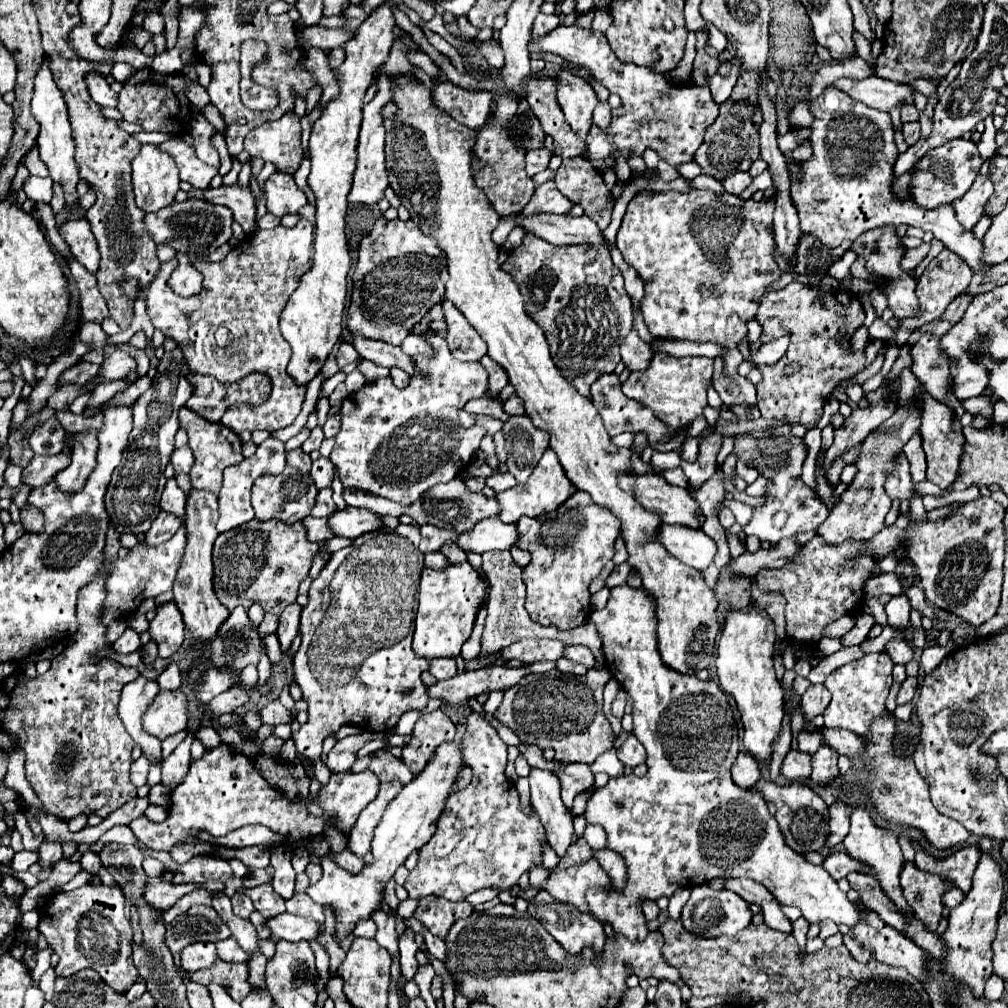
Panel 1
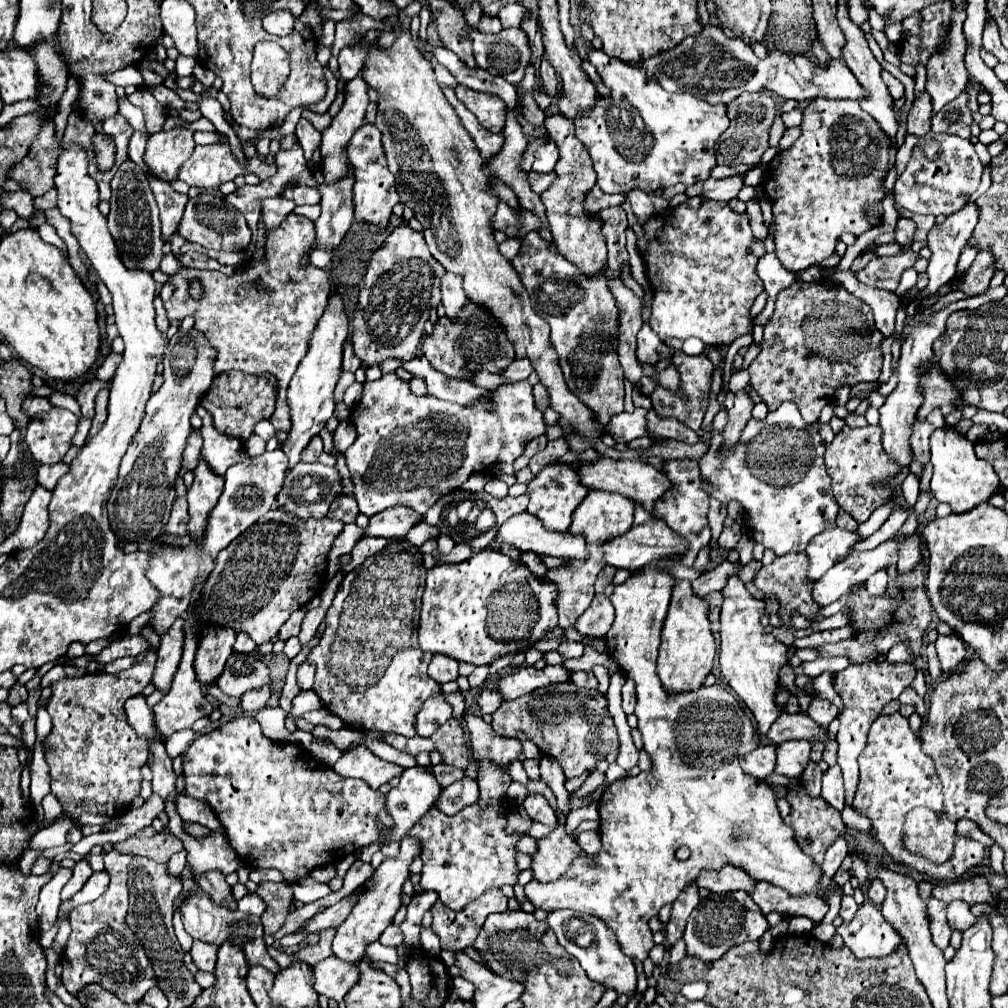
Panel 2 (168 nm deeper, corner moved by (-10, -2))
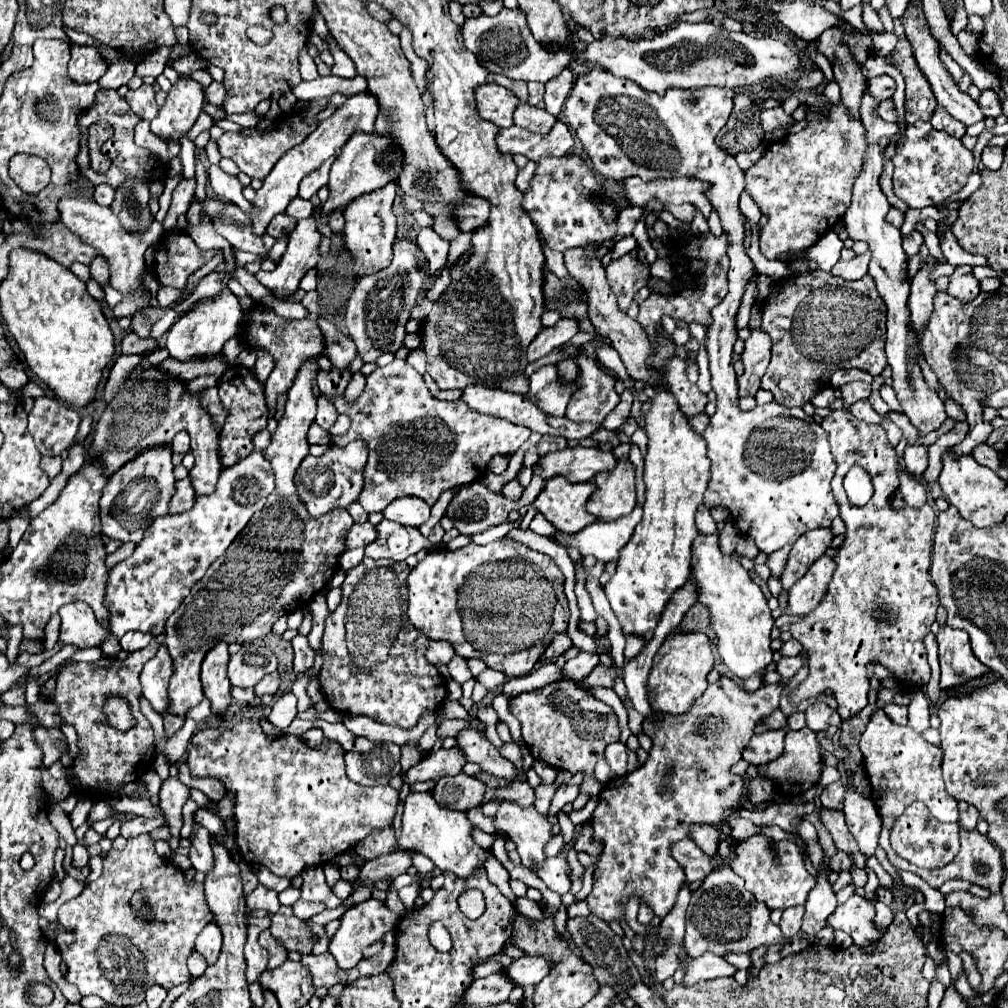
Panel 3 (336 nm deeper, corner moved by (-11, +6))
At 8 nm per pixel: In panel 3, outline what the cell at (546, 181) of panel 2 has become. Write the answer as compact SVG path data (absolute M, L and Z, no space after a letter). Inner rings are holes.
M527 162L527 166L519 170L519 174L517 174L517 188L519 188L521 192L525 192L525 190L529 188L529 182L531 182L531 178L533 178L535 166L537 166L535 162Z

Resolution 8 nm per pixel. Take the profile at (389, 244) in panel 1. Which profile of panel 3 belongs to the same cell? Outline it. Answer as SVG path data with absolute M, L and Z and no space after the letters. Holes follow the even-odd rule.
M397 240L393 248L393 260L377 274L357 280L355 290L347 302L345 324L351 340L357 344L359 356L365 362L375 362L385 352L397 352L405 338L405 322L415 306L419 288L425 280L425 272L417 268L417 260L425 262L423 252L411 240Z

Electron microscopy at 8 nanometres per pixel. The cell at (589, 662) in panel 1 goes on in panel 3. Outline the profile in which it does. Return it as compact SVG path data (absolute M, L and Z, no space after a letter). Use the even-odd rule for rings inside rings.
M563 632L563 636L555 636L555 640L549 644L549 648L547 648L547 652L545 652L545 658L547 660L555 660L557 656L561 656L565 650L569 650L573 646L573 642L571 642L571 638Z

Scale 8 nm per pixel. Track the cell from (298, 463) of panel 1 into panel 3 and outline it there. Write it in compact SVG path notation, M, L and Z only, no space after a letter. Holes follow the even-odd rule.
M311 424L311 428L309 428L309 444L323 444L323 446L327 446L329 444L329 432L327 430L323 430L323 428L319 428L317 424Z

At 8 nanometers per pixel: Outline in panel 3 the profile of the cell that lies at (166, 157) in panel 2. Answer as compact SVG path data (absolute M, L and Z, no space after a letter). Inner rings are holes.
M179 78L167 92L167 100L159 108L159 116L151 122L151 130L161 138L179 140L183 132L193 128L203 102L203 86L193 78Z

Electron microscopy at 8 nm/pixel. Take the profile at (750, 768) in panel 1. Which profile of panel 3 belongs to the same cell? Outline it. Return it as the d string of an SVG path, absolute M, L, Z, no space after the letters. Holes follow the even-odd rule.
M769 730L763 734L755 734L749 746L743 750L743 758L755 766L767 764L781 756L783 738L785 738L785 730Z

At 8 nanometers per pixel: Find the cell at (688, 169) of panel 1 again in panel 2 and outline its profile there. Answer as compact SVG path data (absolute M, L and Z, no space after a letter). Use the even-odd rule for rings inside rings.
M744 164L740 166L719 166L717 165L712 171L710 176L715 179L722 179L730 176L734 176L736 174L746 174L750 168L748 166L744 166Z

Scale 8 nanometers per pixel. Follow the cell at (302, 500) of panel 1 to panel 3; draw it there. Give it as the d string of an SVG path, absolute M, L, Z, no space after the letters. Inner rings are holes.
M363 440L349 442L347 446L331 446L323 456L307 456L299 472L295 474L295 484L297 484L297 494L305 502L307 510L311 516L321 516L327 514L329 510L341 506L353 504L361 490L363 490L363 468L367 464L367 444Z

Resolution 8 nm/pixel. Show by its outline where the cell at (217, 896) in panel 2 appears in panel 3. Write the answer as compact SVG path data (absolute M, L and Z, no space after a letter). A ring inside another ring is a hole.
M195 820L193 832L189 836L191 848L189 848L189 860L195 870L207 874L213 868L213 856L211 856L211 834Z

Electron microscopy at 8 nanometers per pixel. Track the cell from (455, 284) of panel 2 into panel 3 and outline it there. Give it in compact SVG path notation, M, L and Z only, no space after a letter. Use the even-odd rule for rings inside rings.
M421 228L419 230L419 236L417 236L417 246L427 256L431 274L435 274L437 270L443 268L443 264L447 260L447 240L443 240L431 228Z

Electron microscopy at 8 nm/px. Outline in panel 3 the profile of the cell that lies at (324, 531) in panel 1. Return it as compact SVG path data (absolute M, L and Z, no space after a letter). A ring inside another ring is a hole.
M371 522L365 524L353 524L347 536L347 548L365 548L377 538L377 530Z

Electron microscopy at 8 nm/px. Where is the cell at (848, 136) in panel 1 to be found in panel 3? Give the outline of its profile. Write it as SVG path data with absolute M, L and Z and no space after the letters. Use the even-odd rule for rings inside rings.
M811 94L809 104L811 106L827 104L831 112L827 118L823 114L819 114L817 110L809 112L809 116L807 116L809 126L805 130L787 134L783 140L769 144L765 148L763 156L757 160L757 164L751 166L749 170L745 170L745 192L749 192L749 196L755 200L761 214L765 214L769 218L767 224L761 228L761 252L769 260L775 260L779 254L785 254L785 252L797 252L797 250L809 248L827 230L831 230L833 224L837 224L845 216L845 212L851 204L853 182L861 172L861 164L863 164L865 148L867 148L865 136L863 136L863 124L853 120L847 114L843 104L831 106L825 100L825 96Z

